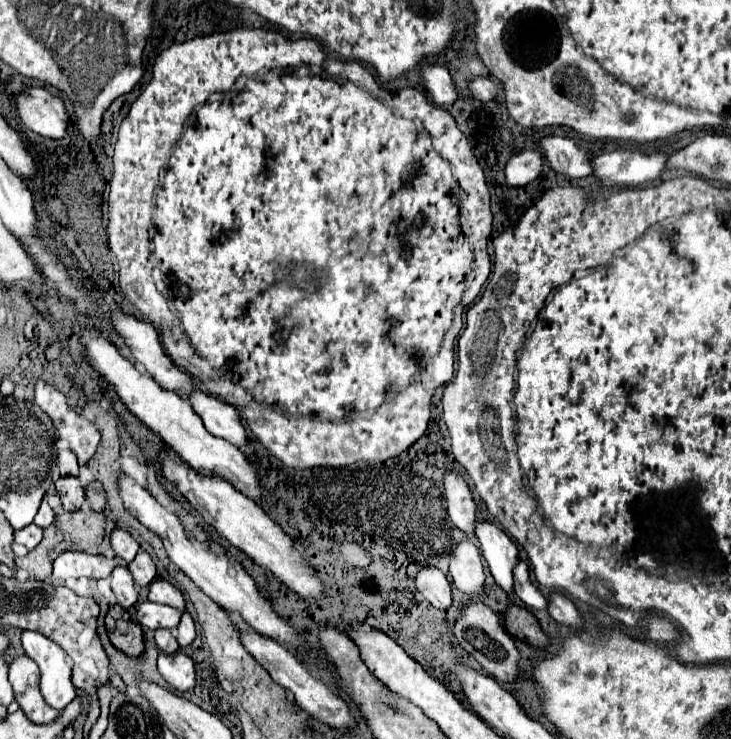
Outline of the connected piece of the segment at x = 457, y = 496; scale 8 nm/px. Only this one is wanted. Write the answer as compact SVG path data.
M447 473L445 479L447 489L447 513L455 527L459 527L469 539L475 539L475 523L477 523L477 507L473 503L471 491L467 483L457 473Z

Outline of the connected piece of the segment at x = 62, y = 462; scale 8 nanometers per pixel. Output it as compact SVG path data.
M65 449L65 451L59 451L57 453L57 459L59 459L59 471L63 477L67 475L73 475L77 477L77 455L71 451L71 449Z

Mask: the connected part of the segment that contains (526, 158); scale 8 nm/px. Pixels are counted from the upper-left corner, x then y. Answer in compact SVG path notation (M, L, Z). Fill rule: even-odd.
M529 149L519 155L513 155L505 167L507 183L513 187L523 187L535 181L543 171L541 149Z

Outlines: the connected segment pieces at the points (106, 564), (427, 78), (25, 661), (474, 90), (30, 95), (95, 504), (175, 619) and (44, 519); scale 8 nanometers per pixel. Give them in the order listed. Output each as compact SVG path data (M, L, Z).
M67 551L59 555L53 563L53 581L67 581L67 579L79 579L79 577L89 577L89 579L101 579L109 577L113 567L117 565L127 565L119 557L103 557L103 555L89 555L81 551Z
M425 65L421 69L421 77L425 81L427 91L431 93L435 105L453 105L459 99L457 87L447 71L447 67L441 65Z
M27 655L15 657L9 665L9 681L13 685L19 707L33 723L51 723L59 715L59 711L53 711L53 707L49 707L45 699L41 699L41 673L37 671L33 659L29 659Z
M479 77L469 83L469 91L479 101L491 101L491 99L495 99L499 85L495 81L491 81L489 77Z
M45 87L21 93L17 97L17 113L27 129L51 139L63 139L71 125L63 99L49 93Z
M97 481L89 483L89 485L85 487L85 495L87 495L93 511L103 511L103 509L105 509L107 499L105 499L105 491L103 491L101 483L97 483Z
M145 601L137 607L137 623L143 627L149 627L151 631L155 629L175 629L177 623L181 621L183 611L177 611L169 605L157 605L151 601Z
M48 494L44 496L40 504L38 513L33 521L38 527L42 529L45 529L46 527L51 525L55 519L54 512L48 503L47 496Z

